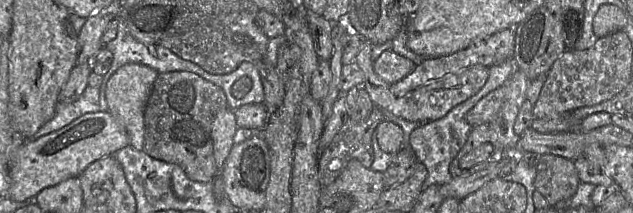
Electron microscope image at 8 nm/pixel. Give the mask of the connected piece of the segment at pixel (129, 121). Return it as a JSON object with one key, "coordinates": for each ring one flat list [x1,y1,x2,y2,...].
{"coordinates":[[129,63,121,66,106,84,108,112,124,126,129,136,129,145,137,151,144,147,144,111,158,75,156,70,146,65]]}

